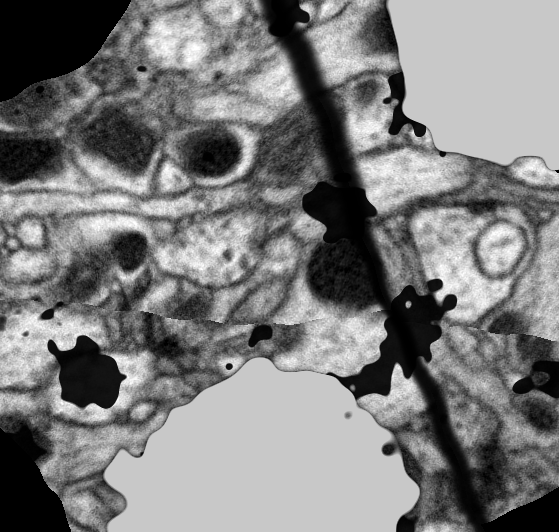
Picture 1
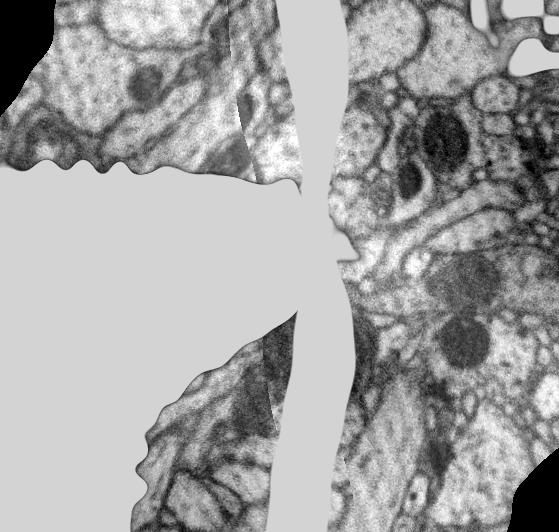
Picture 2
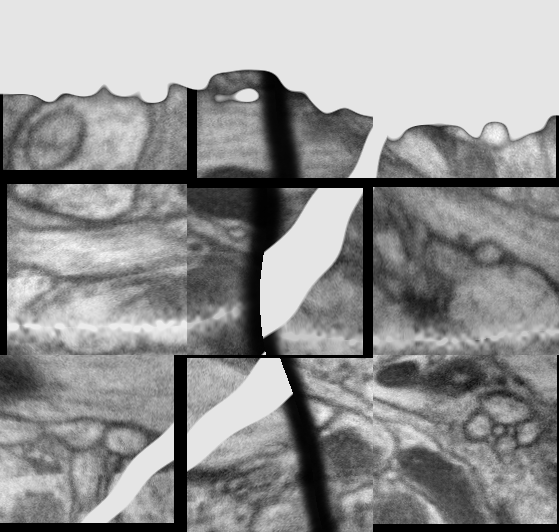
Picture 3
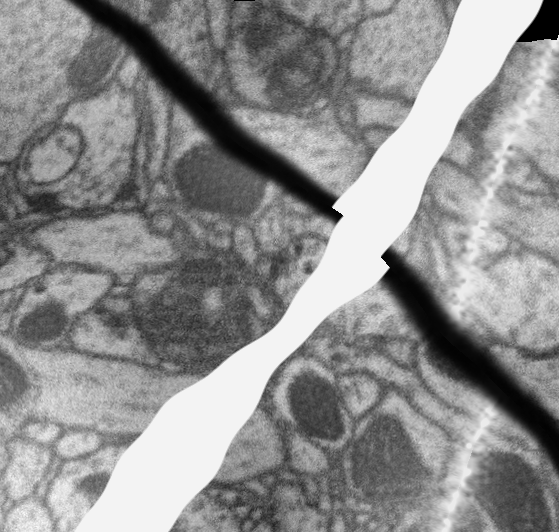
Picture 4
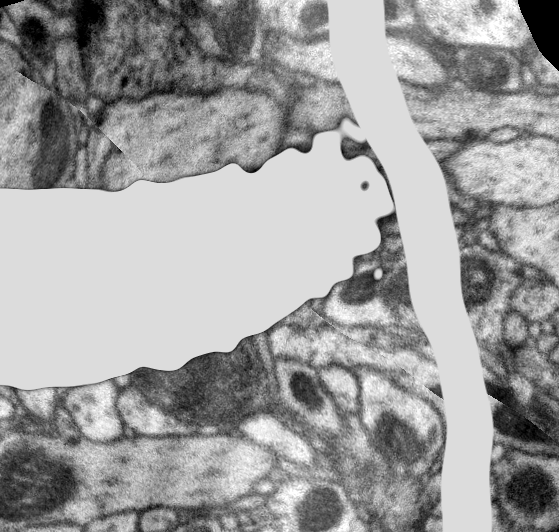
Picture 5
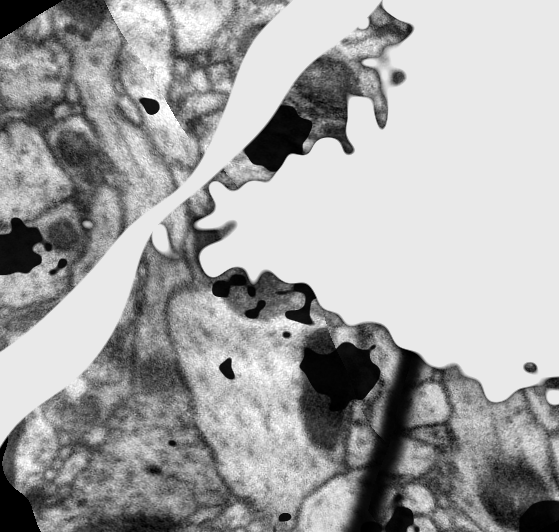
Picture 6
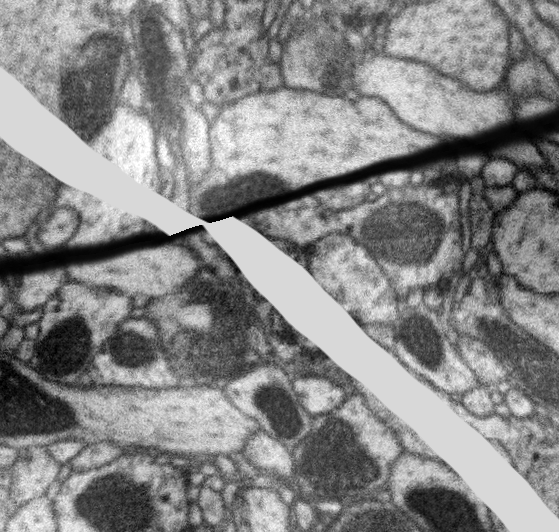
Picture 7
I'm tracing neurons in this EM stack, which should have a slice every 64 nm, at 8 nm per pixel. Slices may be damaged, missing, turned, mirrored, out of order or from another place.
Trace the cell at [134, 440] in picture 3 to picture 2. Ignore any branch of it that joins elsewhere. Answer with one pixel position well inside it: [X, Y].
[416, 503]

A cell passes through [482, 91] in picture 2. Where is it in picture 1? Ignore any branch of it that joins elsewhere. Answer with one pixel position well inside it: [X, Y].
[24, 264]

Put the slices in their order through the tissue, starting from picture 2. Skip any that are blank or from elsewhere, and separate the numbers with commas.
2, 6, 5, 3, 1, 4, 7

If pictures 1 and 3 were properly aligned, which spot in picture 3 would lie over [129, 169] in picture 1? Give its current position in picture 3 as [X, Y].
[358, 433]

